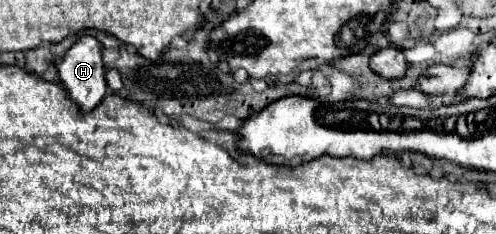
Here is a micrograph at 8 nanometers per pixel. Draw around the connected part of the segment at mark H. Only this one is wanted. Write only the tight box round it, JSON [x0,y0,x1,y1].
[58,36,108,114]

